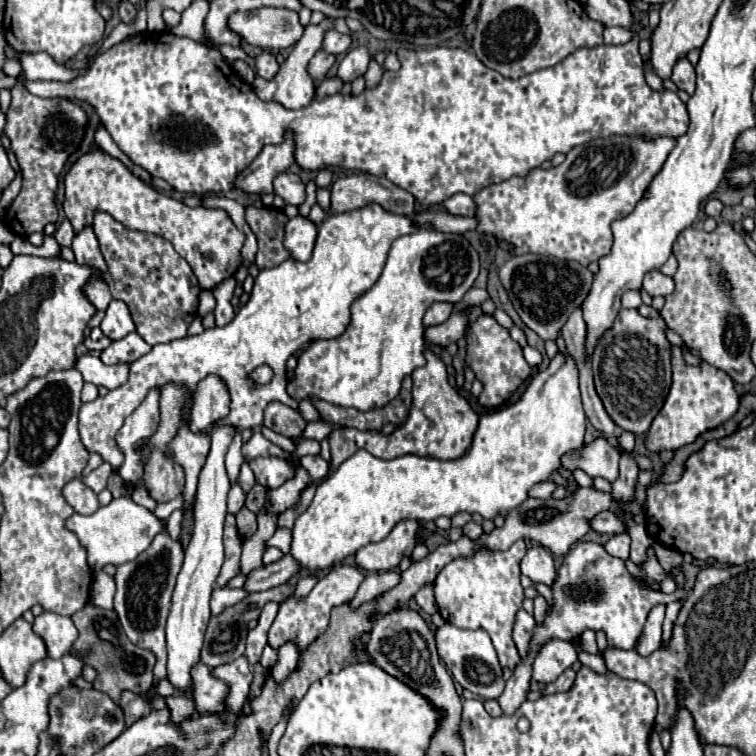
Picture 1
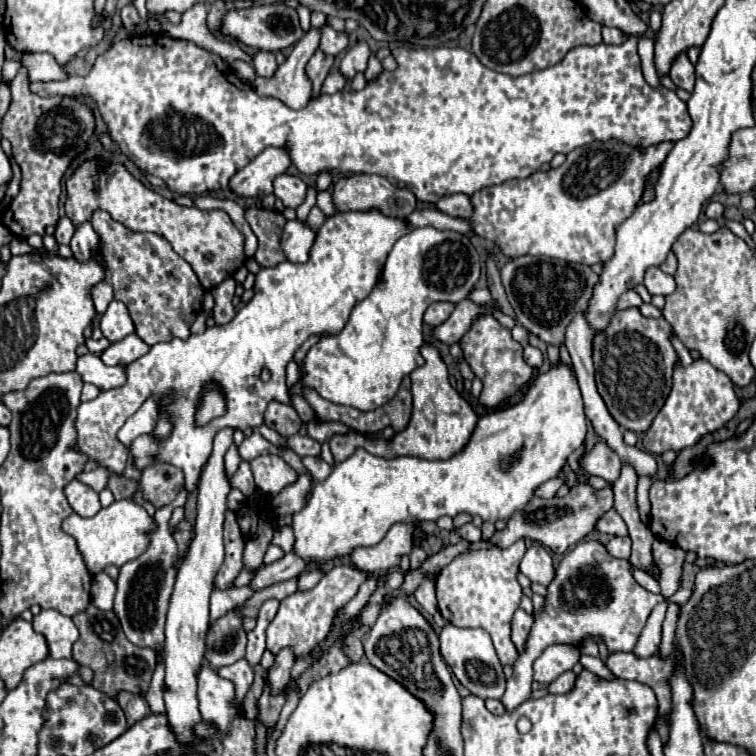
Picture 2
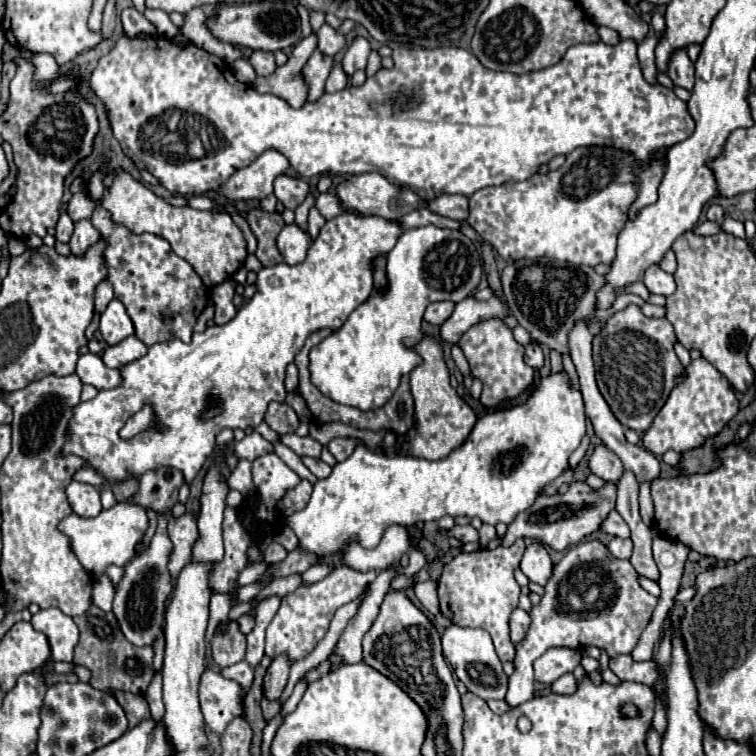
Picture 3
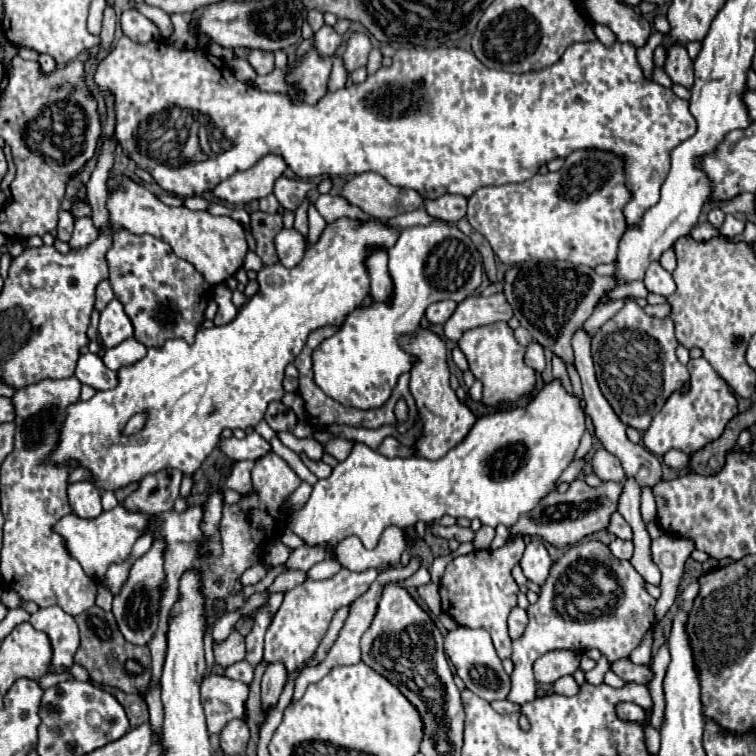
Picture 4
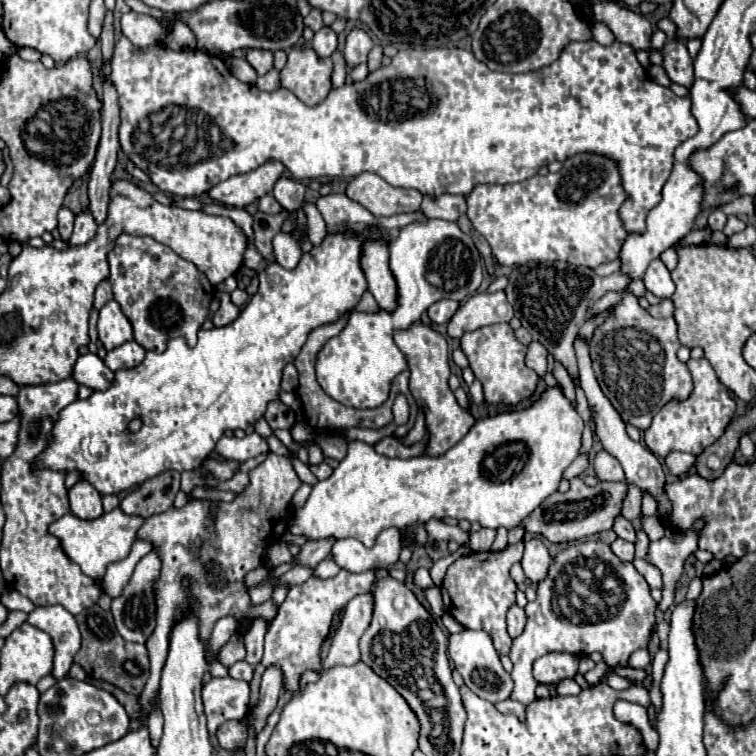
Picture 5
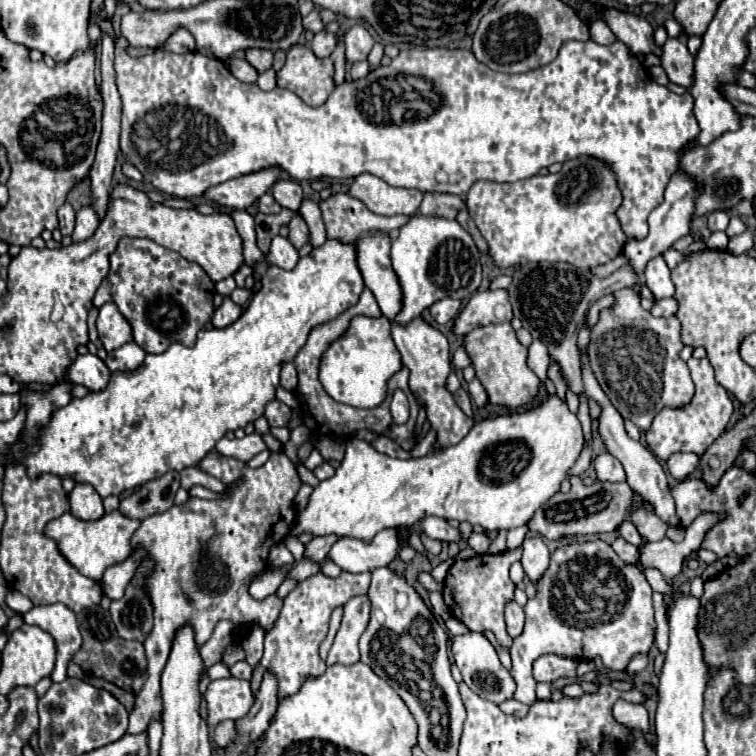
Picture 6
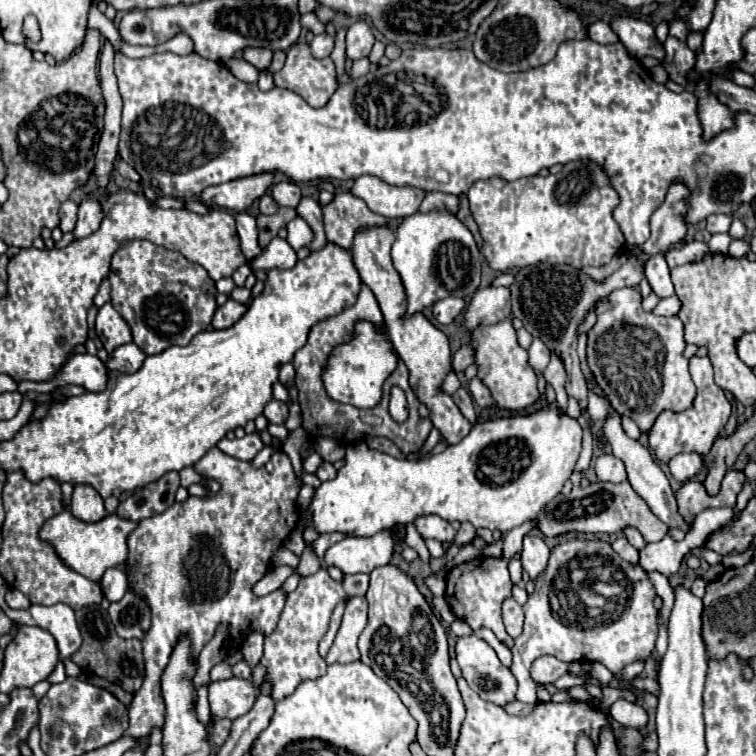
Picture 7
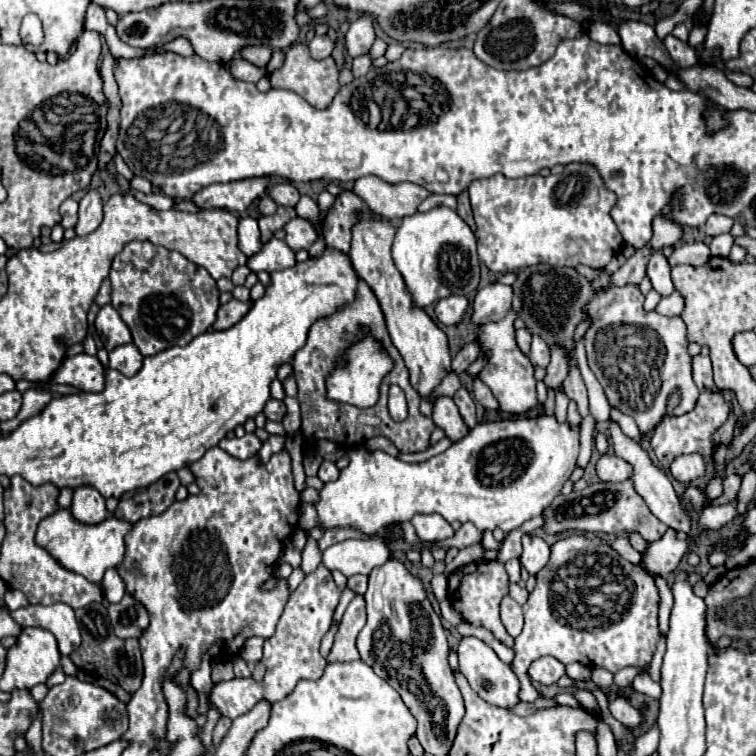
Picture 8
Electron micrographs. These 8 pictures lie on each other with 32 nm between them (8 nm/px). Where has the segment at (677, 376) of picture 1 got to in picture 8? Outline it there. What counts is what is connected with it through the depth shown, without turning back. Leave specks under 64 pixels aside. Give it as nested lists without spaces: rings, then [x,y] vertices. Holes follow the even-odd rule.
[[[694,356],[692,358],[692,378],[700,390],[698,402],[694,406],[694,410],[682,414],[682,416],[674,416],[674,414],[664,414],[660,424],[656,424],[652,438],[650,438],[650,446],[658,458],[658,462],[662,466],[668,466],[676,456],[680,454],[700,454],[704,458],[710,458],[714,446],[712,446],[712,436],[714,432],[726,422],[728,414],[730,414],[730,404],[724,400],[722,390],[716,388],[714,380],[712,380],[712,364],[708,356]]]

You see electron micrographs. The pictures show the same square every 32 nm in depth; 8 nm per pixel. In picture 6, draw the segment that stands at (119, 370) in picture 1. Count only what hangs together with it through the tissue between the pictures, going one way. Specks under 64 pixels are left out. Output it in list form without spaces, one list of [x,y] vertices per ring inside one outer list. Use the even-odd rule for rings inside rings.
[[[96,354],[78,356],[70,364],[68,374],[66,374],[66,380],[70,380],[72,384],[82,384],[92,392],[104,390],[108,386],[110,378],[112,378],[112,372]]]

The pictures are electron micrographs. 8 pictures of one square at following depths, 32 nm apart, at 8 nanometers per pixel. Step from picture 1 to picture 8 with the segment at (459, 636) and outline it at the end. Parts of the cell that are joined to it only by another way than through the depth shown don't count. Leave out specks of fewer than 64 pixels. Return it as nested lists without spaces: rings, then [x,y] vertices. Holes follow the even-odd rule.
[[[466,636],[460,640],[458,648],[456,648],[458,660],[460,660],[460,672],[466,676],[470,688],[486,702],[500,706],[500,708],[510,708],[518,702],[518,690],[520,690],[520,682],[516,678],[516,674],[510,670],[510,666],[506,666],[496,652],[482,640],[474,638],[474,636]]]

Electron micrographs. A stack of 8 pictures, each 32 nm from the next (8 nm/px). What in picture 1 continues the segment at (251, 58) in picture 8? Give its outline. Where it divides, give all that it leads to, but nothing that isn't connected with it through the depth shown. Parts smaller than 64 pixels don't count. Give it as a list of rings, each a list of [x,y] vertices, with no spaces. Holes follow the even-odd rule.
[[[262,52],[258,58],[256,58],[256,68],[258,68],[258,76],[264,78],[264,80],[272,80],[272,76],[276,76],[278,72],[278,62],[272,54],[268,52]]]

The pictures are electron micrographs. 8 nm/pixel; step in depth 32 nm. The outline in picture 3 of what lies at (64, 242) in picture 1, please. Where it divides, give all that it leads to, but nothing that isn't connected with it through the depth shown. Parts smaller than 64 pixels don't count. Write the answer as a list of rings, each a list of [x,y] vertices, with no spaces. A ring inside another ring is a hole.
[[[62,214],[60,216],[60,220],[58,220],[58,224],[56,224],[56,240],[58,242],[64,242],[64,244],[68,244],[68,240],[70,240],[70,236],[72,236],[72,232],[74,232],[74,222],[70,220],[70,216],[68,214]]]

